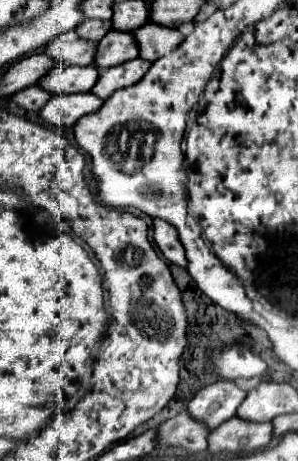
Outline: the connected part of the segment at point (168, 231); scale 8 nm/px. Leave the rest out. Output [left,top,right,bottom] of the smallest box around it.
[152,219,186,267]

